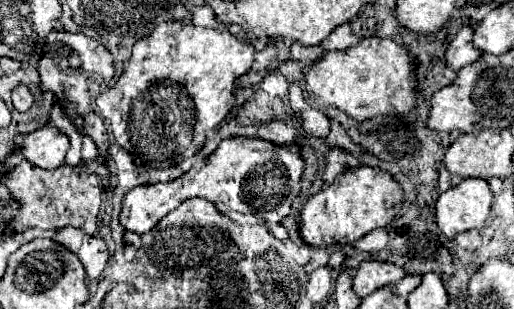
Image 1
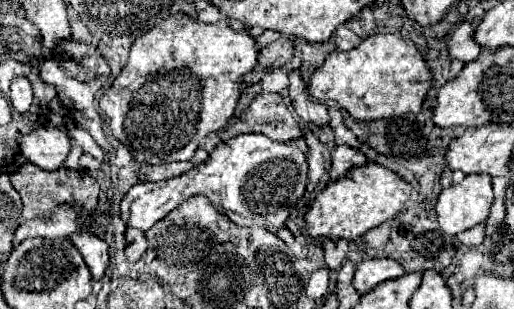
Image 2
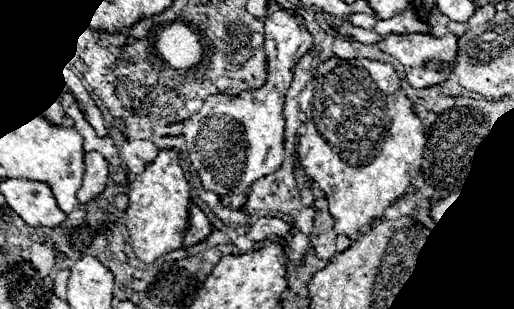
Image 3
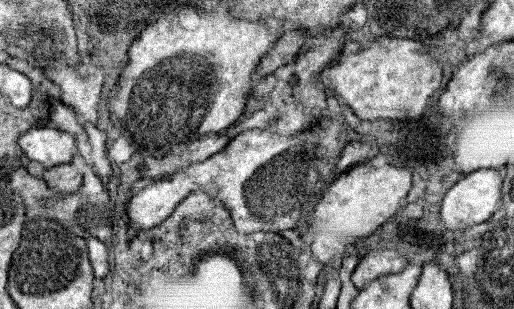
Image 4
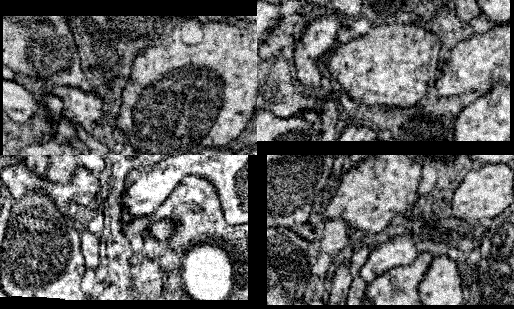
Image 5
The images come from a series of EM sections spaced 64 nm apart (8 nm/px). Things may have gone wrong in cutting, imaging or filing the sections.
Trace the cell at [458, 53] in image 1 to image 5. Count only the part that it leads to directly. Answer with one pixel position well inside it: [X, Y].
[467, 7]

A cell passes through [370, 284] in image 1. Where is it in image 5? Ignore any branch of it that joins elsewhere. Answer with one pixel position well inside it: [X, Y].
[401, 251]

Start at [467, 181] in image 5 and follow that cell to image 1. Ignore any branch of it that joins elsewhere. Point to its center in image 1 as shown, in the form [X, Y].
[464, 208]

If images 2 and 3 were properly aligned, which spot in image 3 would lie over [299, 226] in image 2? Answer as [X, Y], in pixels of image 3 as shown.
[175, 144]

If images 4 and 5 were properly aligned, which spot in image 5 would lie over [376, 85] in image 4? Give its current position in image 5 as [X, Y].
[372, 71]

